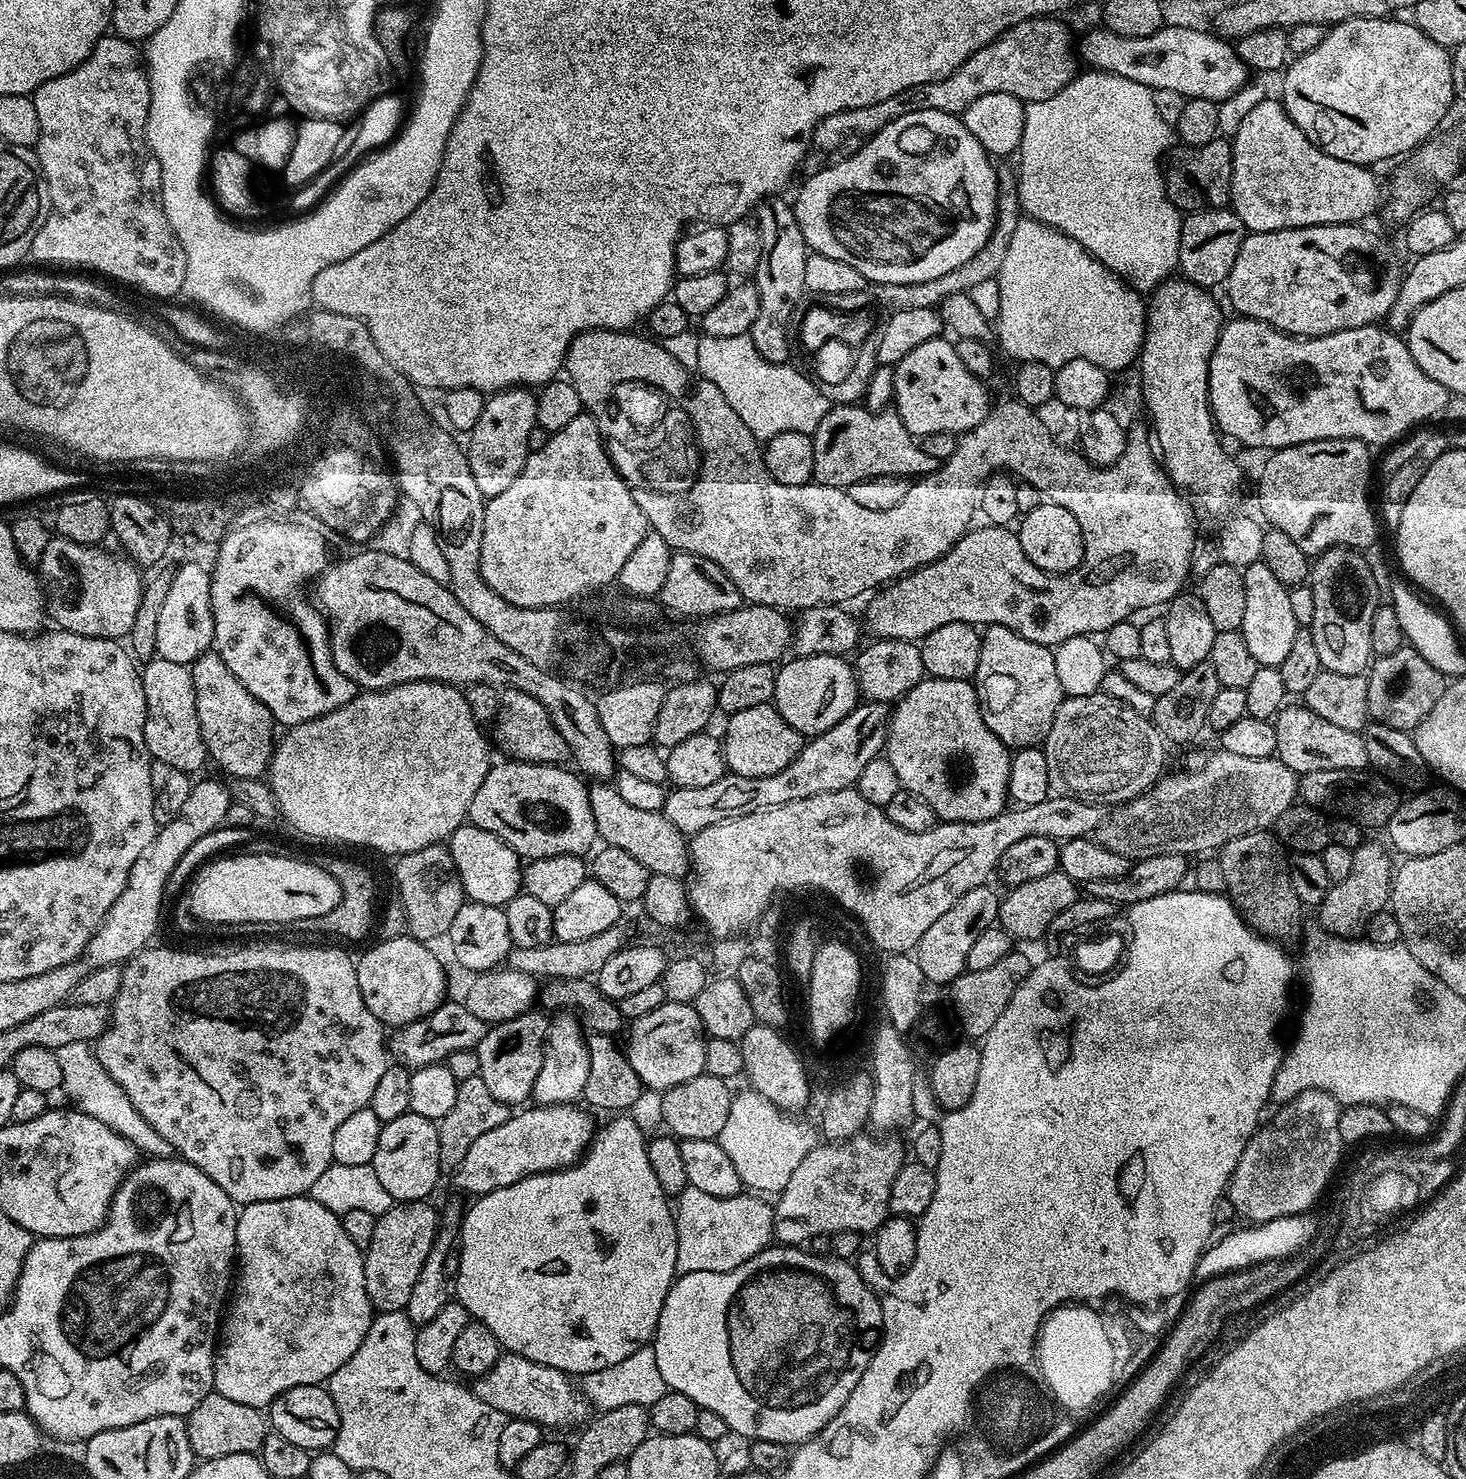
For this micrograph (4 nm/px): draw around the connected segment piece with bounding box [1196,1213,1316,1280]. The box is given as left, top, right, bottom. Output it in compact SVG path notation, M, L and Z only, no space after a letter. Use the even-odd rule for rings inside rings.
M1309 1213L1302 1215L1290 1215L1286 1219L1272 1219L1269 1223L1259 1226L1246 1226L1244 1230L1232 1232L1220 1240L1215 1239L1203 1255L1199 1258L1196 1267L1196 1276L1199 1279L1212 1279L1216 1276L1227 1275L1229 1272L1243 1271L1252 1265L1277 1262L1293 1257L1307 1249L1314 1241L1316 1234L1316 1222L1314 1216Z

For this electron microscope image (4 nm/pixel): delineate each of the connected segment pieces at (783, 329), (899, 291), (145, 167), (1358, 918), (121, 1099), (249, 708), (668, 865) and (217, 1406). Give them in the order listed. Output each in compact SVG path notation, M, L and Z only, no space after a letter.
M780 199L761 205L756 212L764 223L772 223L774 238L770 240L764 263L759 265L754 274L754 283L760 296L760 312L749 332L755 348L772 364L787 363L794 346L797 347L797 326L802 314L800 306L806 297L806 262L810 255L795 209Z
M1008 162L1001 163L997 169L997 205L996 224L993 228L991 238L987 240L987 245L982 248L970 260L962 266L944 274L942 278L927 279L926 282L916 283L880 283L873 285L871 289L873 298L889 311L904 311L914 308L936 308L941 301L949 297L950 294L973 291L988 280L992 281L999 275L1002 263L1006 260L1007 251L1010 248L1010 239L1013 238L1014 230L1022 219L1020 212L1020 190L1015 169L1008 165Z
M115 34L101 35L92 47L92 52L74 70L54 78L50 82L40 85L32 96L34 106L38 110L38 138L34 145L34 151L42 174L46 178L46 186L50 194L52 209L48 212L46 222L42 230L34 238L30 249L31 259L45 260L48 264L73 264L73 269L93 268L96 272L101 272L101 277L109 276L112 280L121 280L124 284L129 284L132 288L141 288L144 292L149 292L152 296L172 296L180 292L182 282L186 278L188 263L182 242L176 236L176 231L170 226L170 222L164 213L164 201L160 199L160 164L156 157L146 154L146 129L148 126L148 111L152 101L152 87L148 85L148 73L145 71L146 64L142 59L135 43L131 40L123 40Z
M1361 843L1352 852L1350 874L1337 884L1331 885L1323 902L1318 905L1323 931L1333 938L1355 940L1365 935L1368 920L1376 912L1383 912L1390 904L1390 881L1394 875L1394 864L1384 853L1385 845Z
M71 1042L55 1051L58 1062L62 1062L62 1092L73 1100L75 1111L84 1112L90 1118L98 1118L98 1122L113 1128L119 1136L125 1136L133 1144L143 1145L144 1132L149 1131L148 1123L138 1114L138 1110L130 1102L130 1098L117 1084L114 1078L100 1065L99 1055L92 1052L87 1043Z
M209 650L197 657L191 665L190 671L196 695L198 726L211 763L216 763L225 772L226 777L233 780L263 777L272 760L274 747L274 735L272 736L274 721L270 710L266 710L266 706L262 706L262 702L258 702L258 698L254 698L254 694L250 694L250 690L246 690L246 686L234 675L219 651Z
M596 782L593 783L588 789L588 802L589 806L592 810L593 818L594 818L594 826L596 827L596 835L599 837L601 841L607 847L610 848L617 848L618 850L626 850L626 854L632 855L634 858L638 858L638 862L642 862L642 866L646 866L648 868L649 873L653 876L657 876L658 874L666 874L667 876L675 876L677 878L683 877L683 872L686 873L689 871L690 868L690 844L689 841L686 839L684 833L679 832L666 817L664 817L663 811L655 812L654 810L638 810L635 806L627 805L625 801L623 801L622 796L618 794L616 788L613 785L610 785L606 782Z
M215 1390L209 1392L206 1398L202 1398L202 1402L198 1402L198 1406L194 1406L194 1410L189 1412L186 1417L186 1423L193 1457L199 1458L201 1461L226 1458L230 1454L259 1453L261 1446L264 1445L264 1439L270 1431L269 1421L261 1409L246 1406L242 1402L234 1402Z

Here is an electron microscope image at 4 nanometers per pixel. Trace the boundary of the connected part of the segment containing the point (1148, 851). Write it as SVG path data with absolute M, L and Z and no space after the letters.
M1223 750L1205 762L1204 768L1193 772L1176 772L1173 776L1161 775L1147 792L1132 797L1115 809L1112 817L1105 819L1094 836L1106 850L1124 856L1129 862L1154 858L1162 854L1178 854L1187 857L1187 852L1204 852L1207 848L1219 850L1234 838L1251 832L1263 833L1275 825L1283 812L1293 807L1298 796L1298 776L1275 758L1242 758Z

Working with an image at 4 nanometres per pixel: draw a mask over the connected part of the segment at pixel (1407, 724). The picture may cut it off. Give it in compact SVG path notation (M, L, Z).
M1409 646L1399 648L1394 654L1375 657L1366 675L1369 717L1375 723L1385 724L1394 730L1402 730L1405 734L1420 727L1421 722L1427 718L1430 710L1434 710L1434 706L1449 685L1444 674L1430 666L1421 654Z

